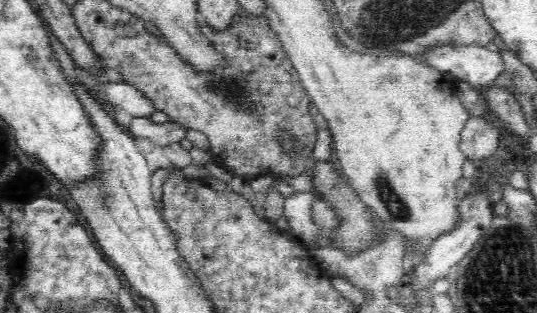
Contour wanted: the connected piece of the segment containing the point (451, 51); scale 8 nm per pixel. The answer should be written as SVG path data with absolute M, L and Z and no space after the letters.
M436 47L426 55L429 67L479 89L493 84L505 71L503 58L493 47Z

